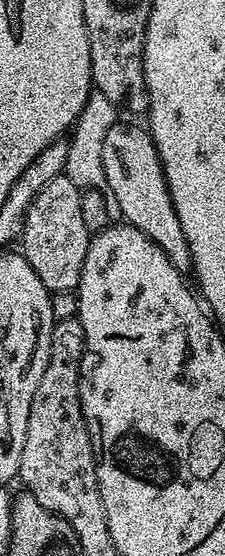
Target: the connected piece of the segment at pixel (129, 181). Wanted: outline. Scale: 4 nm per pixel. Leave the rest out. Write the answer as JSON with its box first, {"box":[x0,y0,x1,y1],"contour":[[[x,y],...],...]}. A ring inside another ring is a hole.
{"box":[103,122,193,269],"contour":[[[125,122],[111,126],[103,141],[103,170],[107,174],[109,188],[115,190],[115,202],[119,202],[124,223],[143,230],[143,234],[147,234],[147,238],[151,238],[167,258],[171,258],[175,267],[188,269],[193,263],[191,250],[187,246],[187,238],[183,238],[183,226],[179,226],[179,214],[175,214],[175,206],[171,202],[165,171],[148,131],[142,125],[140,128],[137,124]]]}

